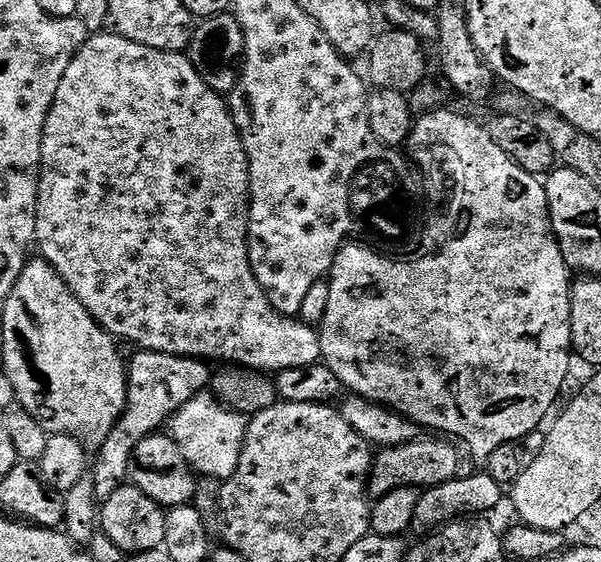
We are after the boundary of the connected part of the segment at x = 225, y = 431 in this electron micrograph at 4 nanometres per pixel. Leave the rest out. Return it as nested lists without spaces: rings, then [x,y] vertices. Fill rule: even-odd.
[[[196,394],[188,403],[182,404],[170,420],[170,435],[180,447],[188,467],[204,476],[226,478],[236,469],[240,461],[240,450],[244,443],[246,420],[239,412],[224,407],[211,394]]]

